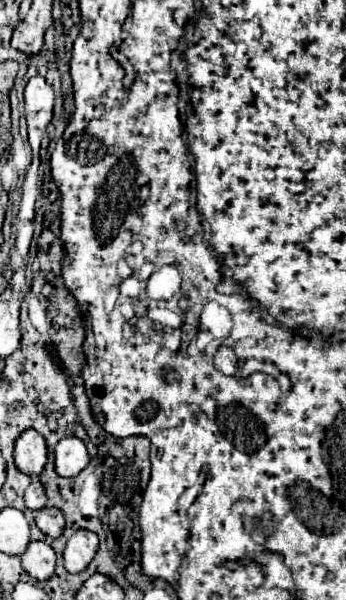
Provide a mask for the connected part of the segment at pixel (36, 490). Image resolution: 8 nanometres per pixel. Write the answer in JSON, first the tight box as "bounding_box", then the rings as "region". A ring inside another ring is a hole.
{"bounding_box":[24,478,46,510],"region":[[[34,478],[24,494],[24,502],[30,510],[42,510],[46,506],[46,492],[44,492],[44,486],[38,478]]]}

